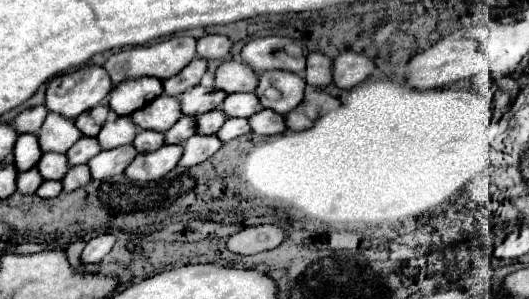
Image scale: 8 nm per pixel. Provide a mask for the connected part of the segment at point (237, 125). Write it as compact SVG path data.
M228 118L222 126L222 130L218 130L218 138L222 138L222 142L230 142L230 140L250 134L250 132L252 132L252 128L246 118Z

